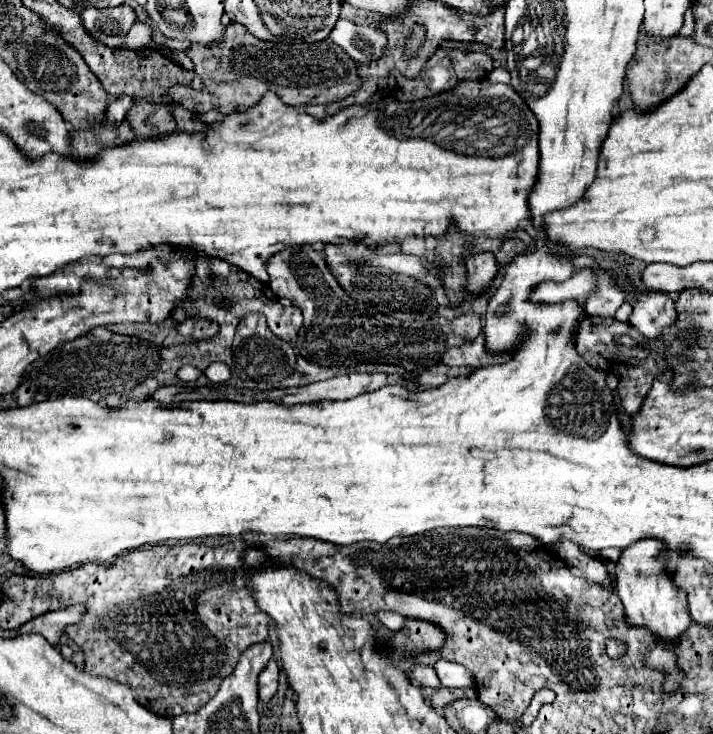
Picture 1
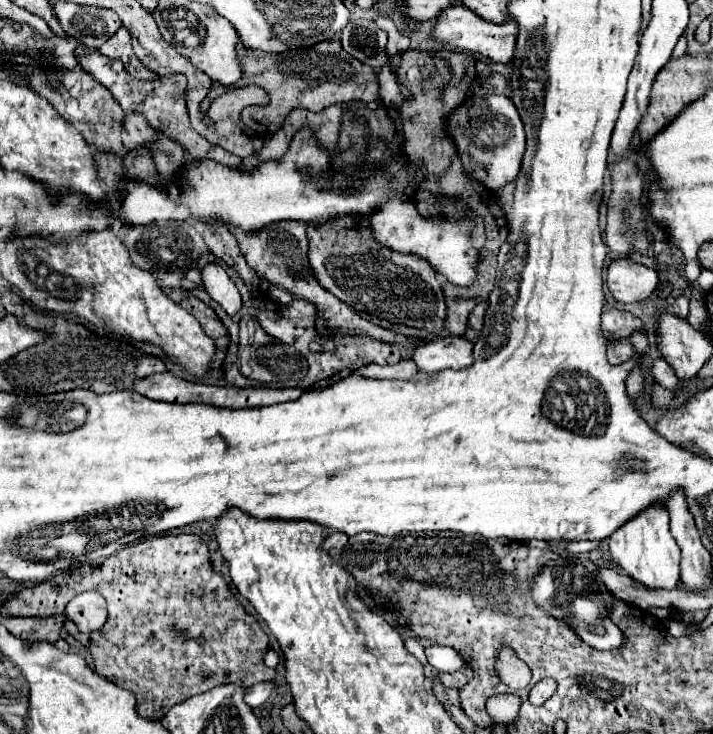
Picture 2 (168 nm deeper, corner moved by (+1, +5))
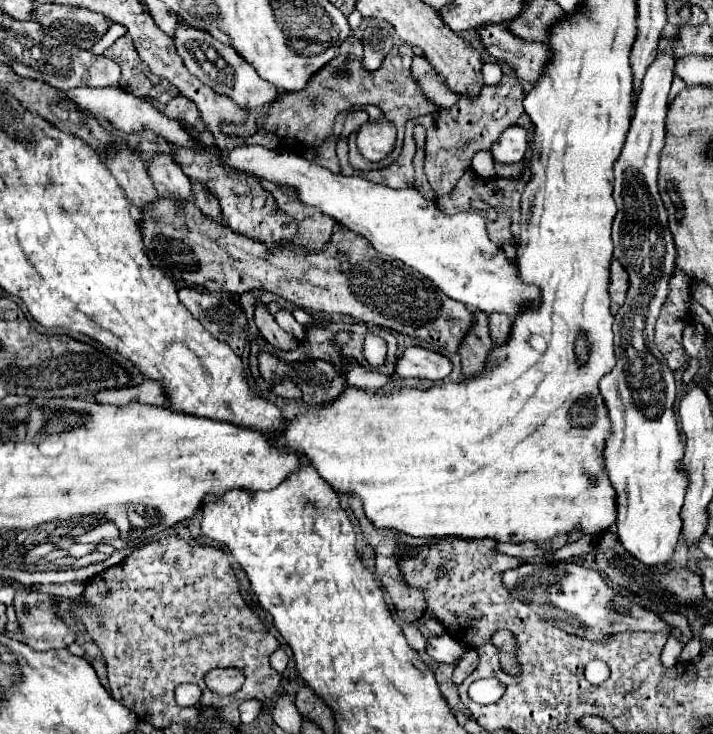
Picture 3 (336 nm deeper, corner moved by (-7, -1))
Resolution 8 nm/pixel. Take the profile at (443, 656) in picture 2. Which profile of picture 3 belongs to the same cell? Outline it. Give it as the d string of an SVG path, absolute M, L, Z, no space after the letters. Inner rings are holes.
M443 633L441 637L431 637L425 647L425 653L437 663L453 663L463 655L463 651L463 645L449 633Z

